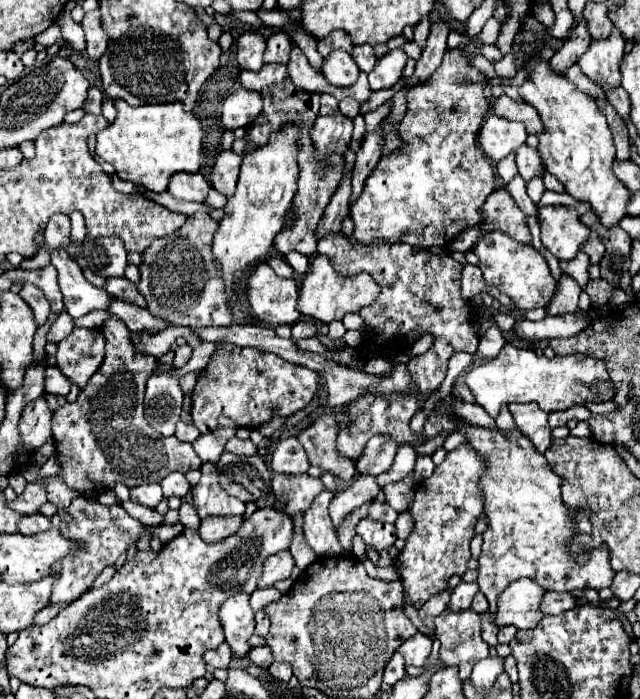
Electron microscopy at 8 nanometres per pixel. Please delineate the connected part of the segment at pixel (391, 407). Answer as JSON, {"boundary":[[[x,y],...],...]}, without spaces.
{"boundary":[[[364,395],[362,399],[352,401],[352,411],[350,411],[350,421],[352,425],[342,429],[338,435],[338,451],[350,459],[358,459],[362,453],[362,447],[366,445],[366,441],[376,435],[376,433],[384,433],[384,435],[392,435],[398,443],[414,443],[416,435],[410,431],[408,423],[412,419],[412,415],[422,409],[424,403],[418,403],[418,399],[410,399],[404,395],[390,395],[390,399],[386,399],[384,395]]]}

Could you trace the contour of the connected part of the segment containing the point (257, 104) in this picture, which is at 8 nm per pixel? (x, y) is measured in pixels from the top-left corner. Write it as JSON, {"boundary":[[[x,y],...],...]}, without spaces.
{"boundary":[[[238,89],[226,97],[220,119],[222,119],[224,129],[236,129],[236,127],[244,127],[244,125],[252,123],[260,111],[262,111],[260,93],[254,93],[248,89]]]}

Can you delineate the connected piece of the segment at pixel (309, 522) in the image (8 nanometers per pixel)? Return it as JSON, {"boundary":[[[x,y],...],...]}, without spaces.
{"boundary":[[[322,491],[314,503],[310,505],[310,509],[304,513],[304,525],[302,525],[302,531],[304,531],[304,539],[308,541],[308,545],[312,547],[312,551],[316,555],[348,555],[353,557],[353,553],[346,553],[342,549],[342,545],[338,543],[338,537],[334,533],[334,527],[330,523],[330,517],[328,517],[328,503],[334,495],[330,491]]]}

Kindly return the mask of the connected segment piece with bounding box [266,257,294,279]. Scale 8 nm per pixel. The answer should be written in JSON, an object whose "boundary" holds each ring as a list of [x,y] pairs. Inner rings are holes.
{"boundary":[[[268,257],[268,261],[266,261],[280,277],[294,277],[294,269],[286,263],[286,259],[284,257]]]}

